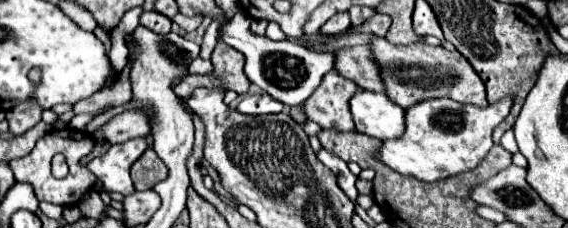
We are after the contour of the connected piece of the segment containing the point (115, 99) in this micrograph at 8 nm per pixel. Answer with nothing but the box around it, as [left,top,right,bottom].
[73,62,132,113]

